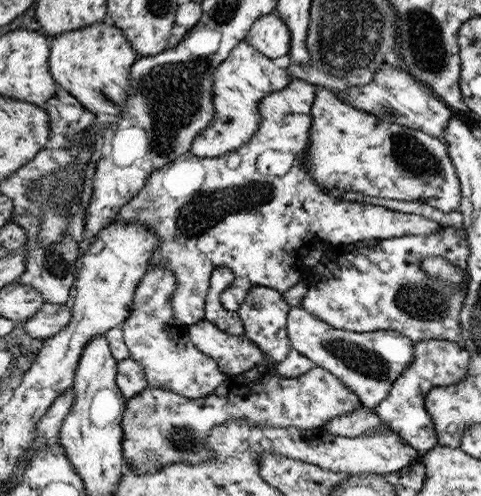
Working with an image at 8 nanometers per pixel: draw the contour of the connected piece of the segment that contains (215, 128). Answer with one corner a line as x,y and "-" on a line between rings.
245,40
234,48
216,71
213,86
215,118
198,134
189,150
191,154
198,157
223,156
249,143
262,124
260,102
268,94
285,89
293,80
287,70
277,66
273,59
255,50
255,47
245,43

